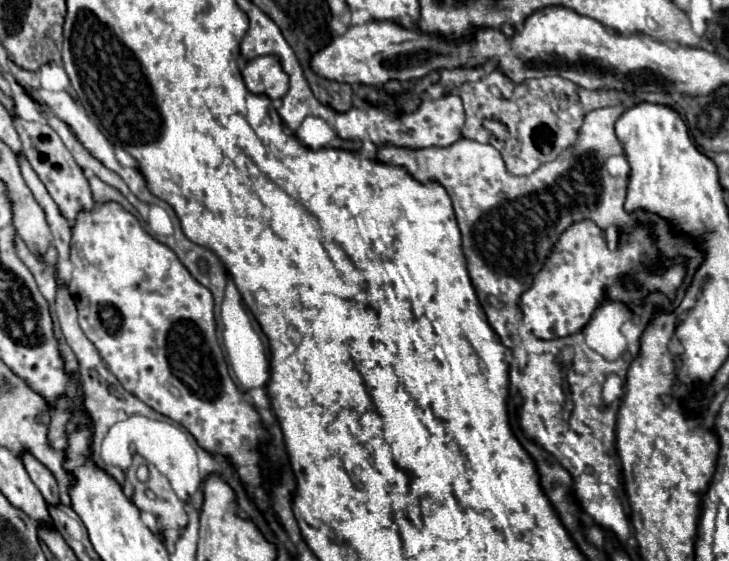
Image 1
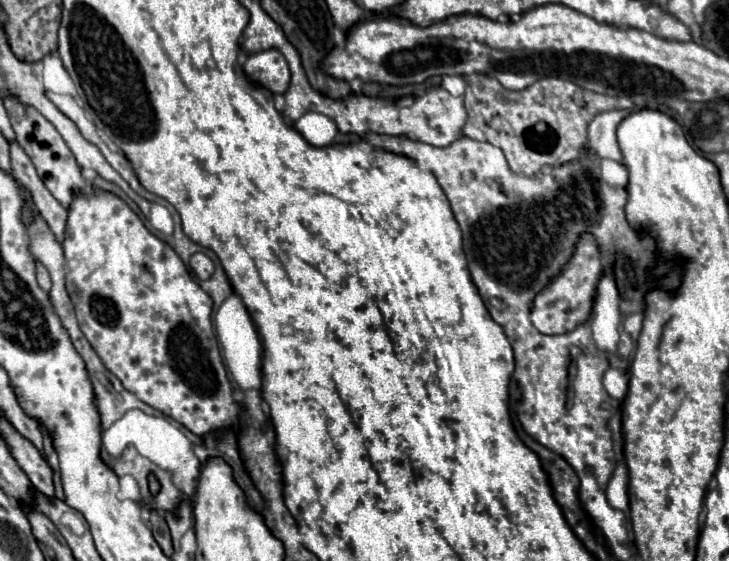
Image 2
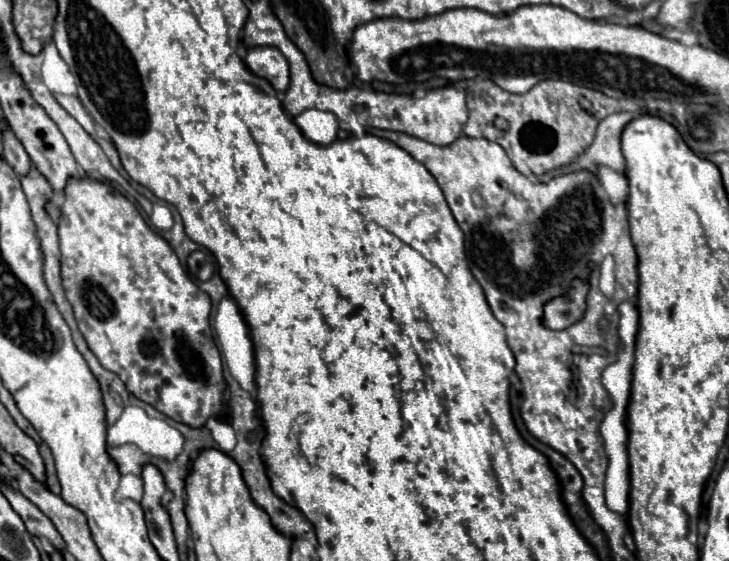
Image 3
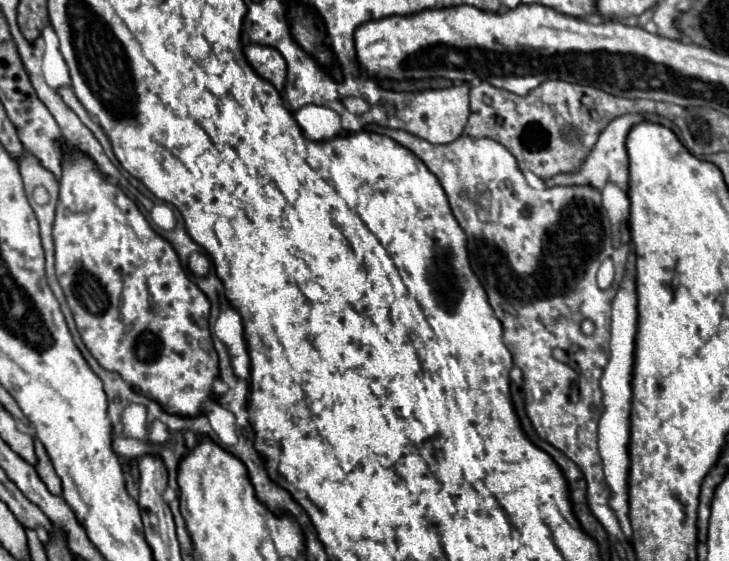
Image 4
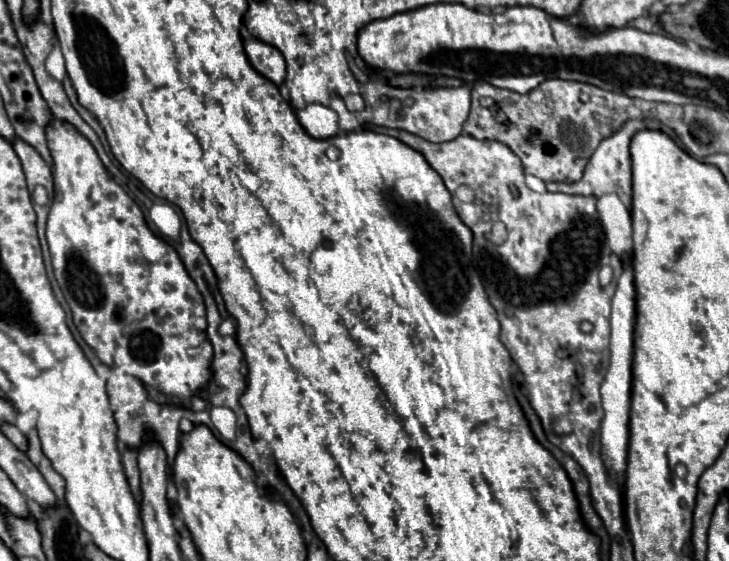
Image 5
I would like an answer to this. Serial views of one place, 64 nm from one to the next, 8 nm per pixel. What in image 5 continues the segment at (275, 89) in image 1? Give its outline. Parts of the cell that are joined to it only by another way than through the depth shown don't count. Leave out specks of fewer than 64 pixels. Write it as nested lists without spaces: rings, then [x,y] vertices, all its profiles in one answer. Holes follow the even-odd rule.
[[[248,40],[244,44],[246,54],[250,64],[268,80],[272,80],[276,86],[280,86],[284,82],[286,76],[286,64],[284,58],[280,56],[280,52],[276,52],[276,48],[272,48],[270,44],[264,44],[260,40]]]

